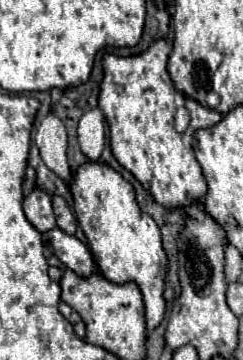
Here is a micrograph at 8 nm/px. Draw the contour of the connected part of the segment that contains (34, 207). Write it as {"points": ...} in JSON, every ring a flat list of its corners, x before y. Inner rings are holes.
{"points":[[34,189,26,199,24,199,24,213,28,217,28,221,40,231,50,231,56,227,56,217,52,211,52,197,42,191,42,189]]}

